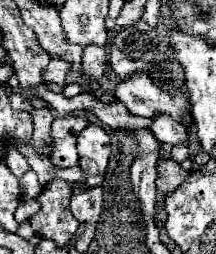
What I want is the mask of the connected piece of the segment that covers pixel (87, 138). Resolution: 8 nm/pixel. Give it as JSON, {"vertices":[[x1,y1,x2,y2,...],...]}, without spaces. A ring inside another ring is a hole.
{"vertices":[[89,124,87,130,77,140,77,150,79,150,79,166,85,174,85,186,95,188,103,184,107,160,109,160,109,134,97,126]]}

